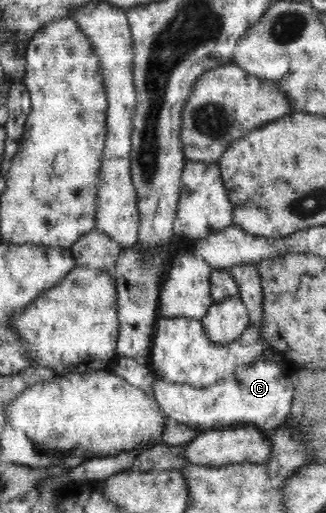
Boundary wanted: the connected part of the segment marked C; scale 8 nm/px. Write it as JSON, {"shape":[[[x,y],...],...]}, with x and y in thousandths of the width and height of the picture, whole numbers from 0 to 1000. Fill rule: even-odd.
{"shape":[[[813,680],[794,702],[742,717],[724,733],[656,752],[595,756],[580,749],[518,747],[475,731],[463,758],[500,807],[558,827],[623,840],[748,825],[813,842],[874,827],[902,768],[902,729],[914,719],[902,706],[883,704],[856,684]]]}

